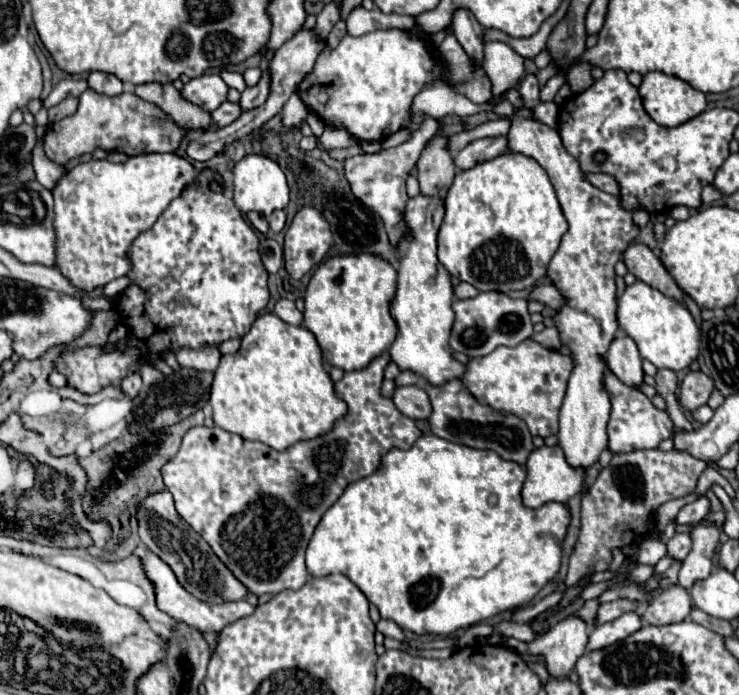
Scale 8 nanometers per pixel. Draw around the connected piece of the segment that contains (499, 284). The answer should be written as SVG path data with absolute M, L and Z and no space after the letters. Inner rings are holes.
M508 152L456 174L446 192L444 204L446 216L438 232L438 260L452 276L476 286L482 292L510 292L534 286L546 276L546 266L568 230L568 222L560 210L554 186L550 184L546 172L524 154Z

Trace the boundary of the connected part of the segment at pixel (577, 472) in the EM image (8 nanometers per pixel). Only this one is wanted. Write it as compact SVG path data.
M542 446L536 448L526 462L526 482L522 488L522 498L528 508L540 508L546 502L568 502L574 494L582 492L584 484L584 468L572 468L566 458L562 448L556 446Z

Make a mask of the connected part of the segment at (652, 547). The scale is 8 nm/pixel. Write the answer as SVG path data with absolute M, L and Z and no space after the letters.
M646 538L638 548L640 564L656 564L666 554L666 544L660 538Z

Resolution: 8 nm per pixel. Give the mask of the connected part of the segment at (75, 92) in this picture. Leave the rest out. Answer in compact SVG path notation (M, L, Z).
M66 78L66 80L58 82L58 86L54 86L54 90L50 92L50 96L42 104L44 104L44 108L52 108L52 106L56 106L58 102L62 102L68 96L80 96L82 90L86 90L86 88L88 88L86 80Z

